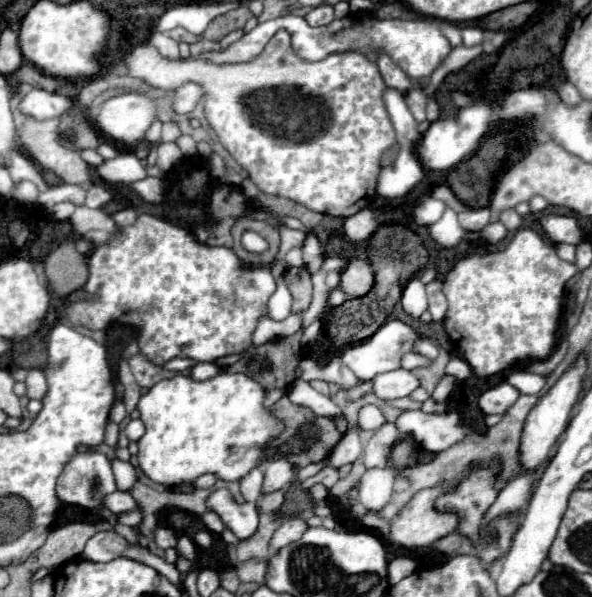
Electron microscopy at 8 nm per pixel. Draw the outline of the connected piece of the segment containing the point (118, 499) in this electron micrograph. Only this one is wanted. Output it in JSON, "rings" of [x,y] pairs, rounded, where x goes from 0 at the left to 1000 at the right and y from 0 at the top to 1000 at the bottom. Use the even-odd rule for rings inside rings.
{"rings":[[[193,822],[193,826],[179,829],[176,839],[172,839],[172,846],[179,846],[179,853],[186,853],[193,863],[209,859],[209,856],[220,856],[220,853],[233,853],[230,839],[213,822]]]}

